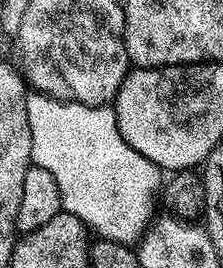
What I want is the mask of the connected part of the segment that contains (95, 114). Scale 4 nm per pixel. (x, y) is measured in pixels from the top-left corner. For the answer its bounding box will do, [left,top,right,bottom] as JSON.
[27,94,165,245]

